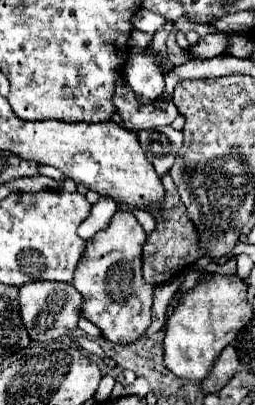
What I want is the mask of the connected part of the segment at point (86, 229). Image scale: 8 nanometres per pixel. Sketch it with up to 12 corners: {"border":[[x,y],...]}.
{"border":[[100,197],[90,217],[78,227],[78,237],[90,239],[106,229],[118,211],[114,199]]}

